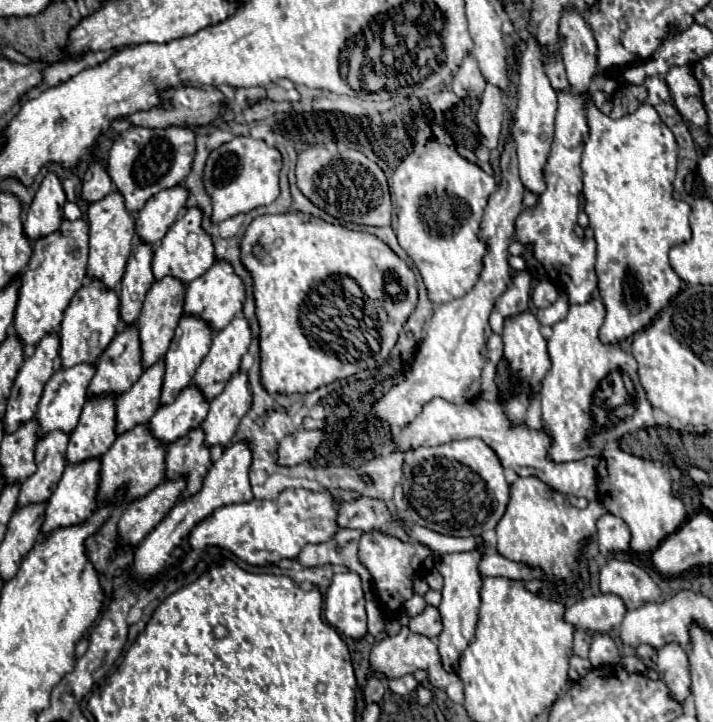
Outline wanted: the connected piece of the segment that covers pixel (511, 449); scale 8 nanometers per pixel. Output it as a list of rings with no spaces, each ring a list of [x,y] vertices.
[[[434,399],[430,401],[422,415],[410,423],[410,427],[404,427],[402,431],[396,433],[398,449],[416,449],[420,445],[444,445],[448,441],[456,439],[468,439],[468,437],[478,437],[486,445],[494,449],[498,455],[500,463],[506,469],[516,471],[518,475],[536,475],[540,477],[546,485],[556,489],[558,493],[564,493],[568,497],[584,497],[588,501],[598,499],[598,457],[584,457],[580,461],[568,461],[568,463],[556,463],[548,457],[552,439],[546,431],[536,431],[530,429],[526,423],[512,423],[502,409],[498,401],[490,403],[486,399],[474,399],[464,405],[456,405],[444,399]]]

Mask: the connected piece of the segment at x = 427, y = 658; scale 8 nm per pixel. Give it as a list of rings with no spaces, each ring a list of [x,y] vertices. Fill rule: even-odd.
[[[402,627],[400,633],[392,635],[392,637],[384,637],[382,641],[378,641],[374,647],[372,647],[372,653],[370,653],[370,665],[376,669],[376,671],[382,671],[386,677],[402,677],[406,673],[414,673],[416,669],[424,669],[428,673],[428,679],[434,687],[440,687],[444,689],[448,683],[456,681],[458,675],[454,673],[448,673],[442,669],[442,663],[440,663],[440,655],[438,655],[438,647],[432,639],[424,637],[424,635],[418,635],[418,633],[412,633],[408,627]]]

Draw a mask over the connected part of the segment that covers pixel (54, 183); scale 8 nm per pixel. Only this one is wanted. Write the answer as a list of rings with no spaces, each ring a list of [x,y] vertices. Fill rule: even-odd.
[[[50,171],[44,181],[40,183],[28,211],[26,211],[26,221],[24,221],[24,233],[30,239],[38,239],[42,235],[48,235],[58,227],[62,221],[62,207],[66,201],[66,193],[62,187],[60,177]]]

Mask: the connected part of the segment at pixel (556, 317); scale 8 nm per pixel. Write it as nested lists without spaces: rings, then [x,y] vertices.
[[[558,289],[558,291],[560,291],[558,301],[552,303],[550,307],[546,307],[546,309],[538,309],[538,313],[536,313],[536,317],[538,317],[538,321],[542,325],[554,325],[554,323],[562,321],[566,317],[566,313],[568,313],[568,305],[570,305],[568,295],[562,289]]]

